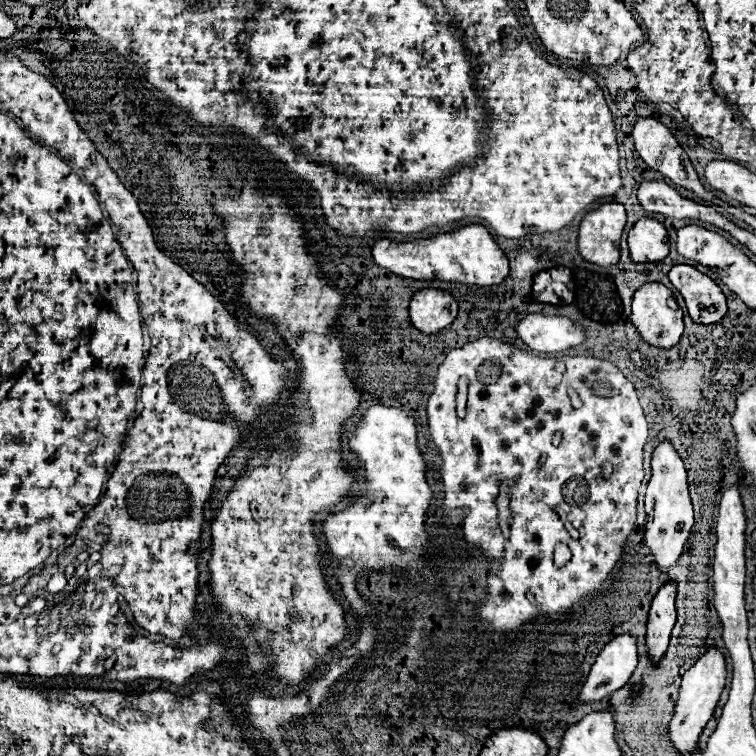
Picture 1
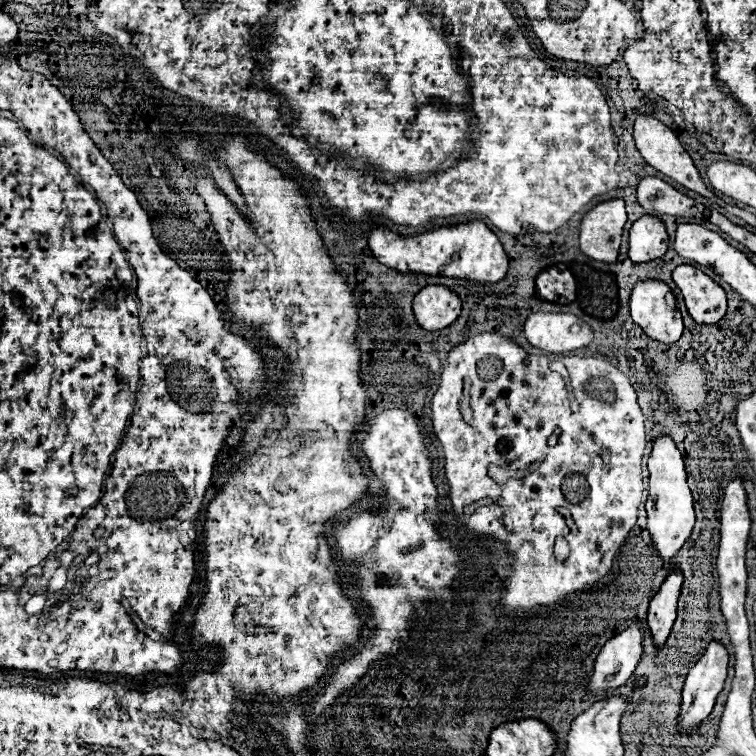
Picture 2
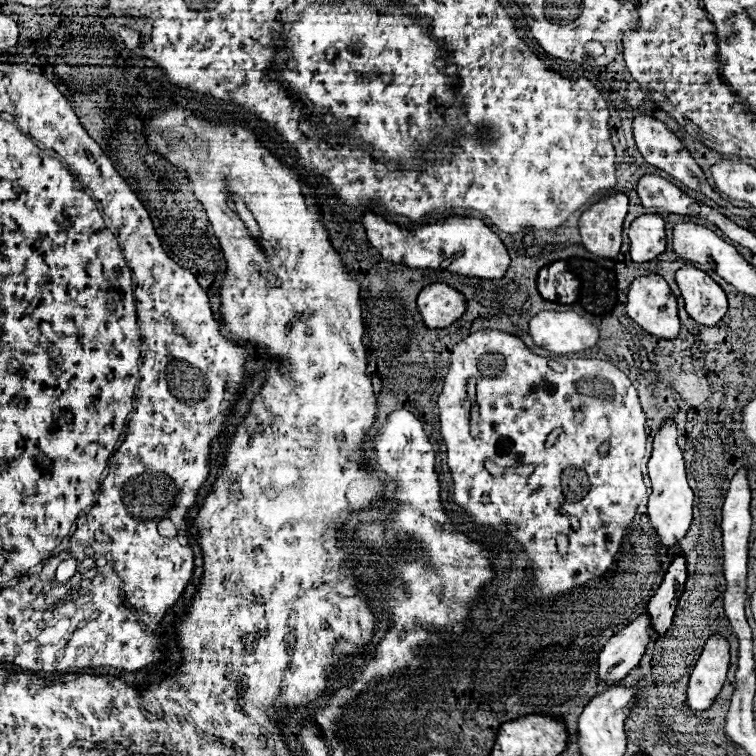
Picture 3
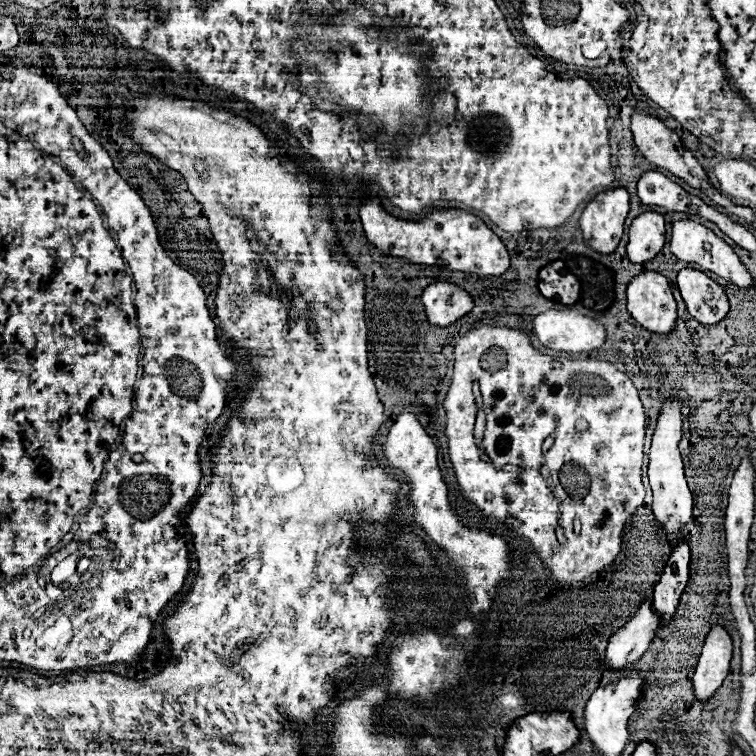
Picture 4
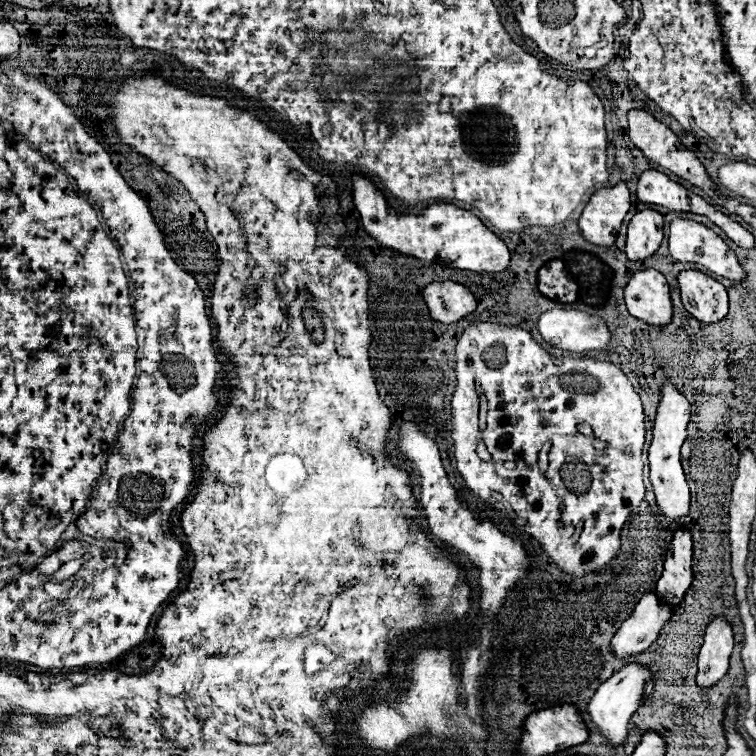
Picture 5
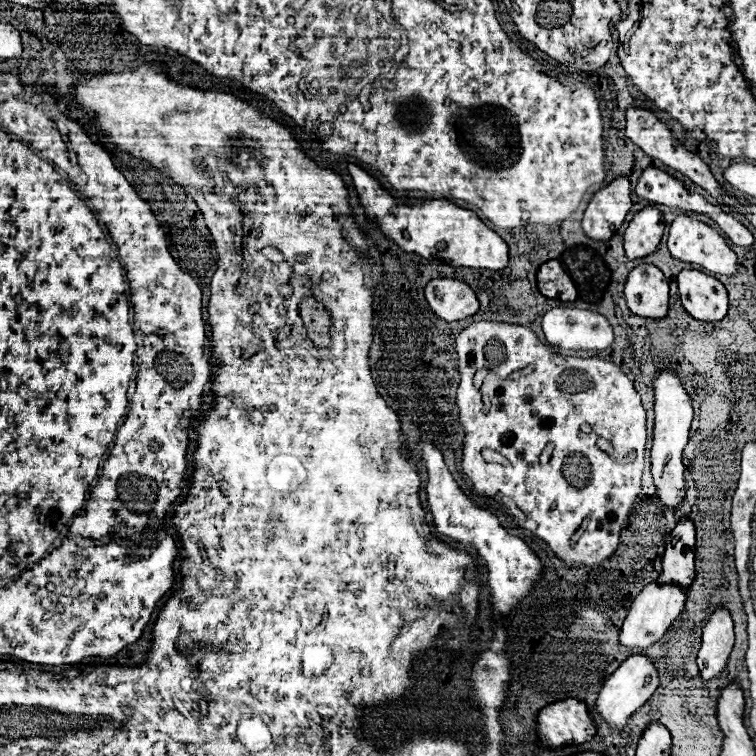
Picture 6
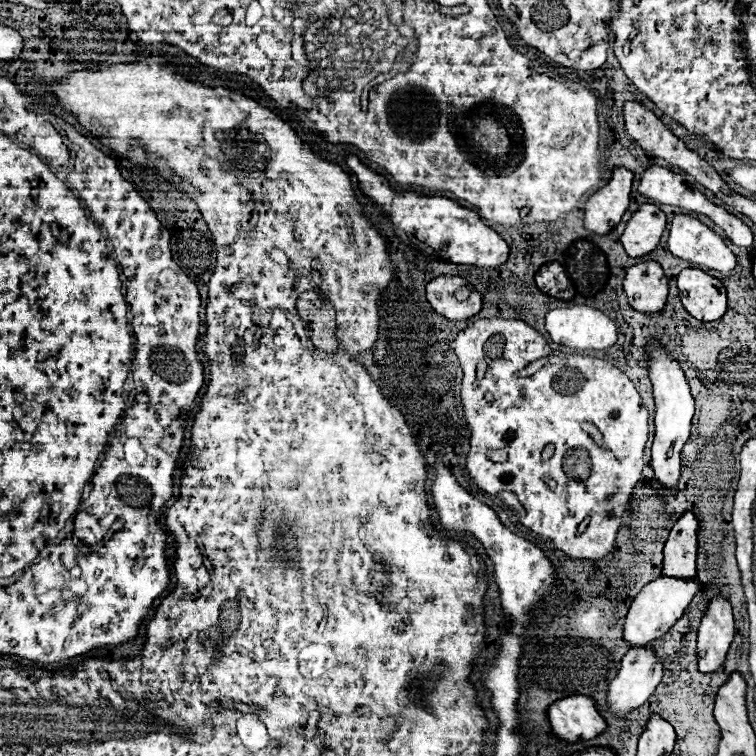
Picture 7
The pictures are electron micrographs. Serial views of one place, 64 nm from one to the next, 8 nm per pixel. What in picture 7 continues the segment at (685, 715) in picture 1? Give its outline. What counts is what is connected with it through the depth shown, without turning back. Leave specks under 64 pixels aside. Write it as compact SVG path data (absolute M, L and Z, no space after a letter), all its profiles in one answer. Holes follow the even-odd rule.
M714 598L698 628L698 668L704 674L716 672L734 640L734 620L730 602Z

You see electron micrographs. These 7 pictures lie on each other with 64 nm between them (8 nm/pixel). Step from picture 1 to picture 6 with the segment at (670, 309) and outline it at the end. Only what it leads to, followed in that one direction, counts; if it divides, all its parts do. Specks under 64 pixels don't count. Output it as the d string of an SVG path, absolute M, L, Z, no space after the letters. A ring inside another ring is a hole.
M640 264L628 274L624 296L636 316L660 320L668 314L668 280L652 264Z

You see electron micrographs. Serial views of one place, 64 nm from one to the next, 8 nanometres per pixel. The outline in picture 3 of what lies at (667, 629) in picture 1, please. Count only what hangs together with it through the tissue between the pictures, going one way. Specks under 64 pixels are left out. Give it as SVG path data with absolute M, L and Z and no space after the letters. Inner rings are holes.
M676 556L670 568L666 570L660 588L656 590L656 594L648 604L650 622L658 634L668 632L678 606L678 598L684 592L684 584L686 584L686 562L684 556Z

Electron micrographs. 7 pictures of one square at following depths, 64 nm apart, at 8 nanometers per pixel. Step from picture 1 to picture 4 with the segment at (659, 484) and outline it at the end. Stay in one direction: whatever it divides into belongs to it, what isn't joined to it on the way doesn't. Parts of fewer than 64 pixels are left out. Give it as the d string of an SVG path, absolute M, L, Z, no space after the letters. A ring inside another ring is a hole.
M670 400L664 404L662 414L658 418L652 448L650 448L650 464L648 464L648 478L654 492L652 498L652 512L658 524L666 530L666 534L680 532L692 520L692 492L688 490L688 482L684 478L684 464L678 450L678 442L682 438L682 414L680 402Z

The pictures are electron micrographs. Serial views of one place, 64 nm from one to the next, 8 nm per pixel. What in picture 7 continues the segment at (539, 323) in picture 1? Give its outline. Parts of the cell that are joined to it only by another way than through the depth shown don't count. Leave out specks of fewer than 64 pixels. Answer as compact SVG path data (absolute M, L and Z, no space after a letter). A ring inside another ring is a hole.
M588 306L554 308L546 314L544 326L554 344L578 350L606 350L616 344L616 324Z

